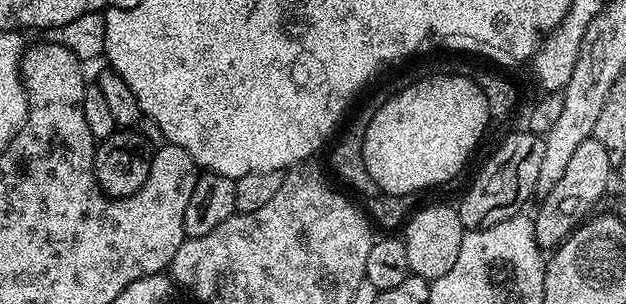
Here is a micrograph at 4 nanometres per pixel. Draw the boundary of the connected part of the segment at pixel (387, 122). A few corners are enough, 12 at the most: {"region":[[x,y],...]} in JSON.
{"region":[[474,78],[392,94],[363,138],[380,192],[447,183],[489,126]]}

